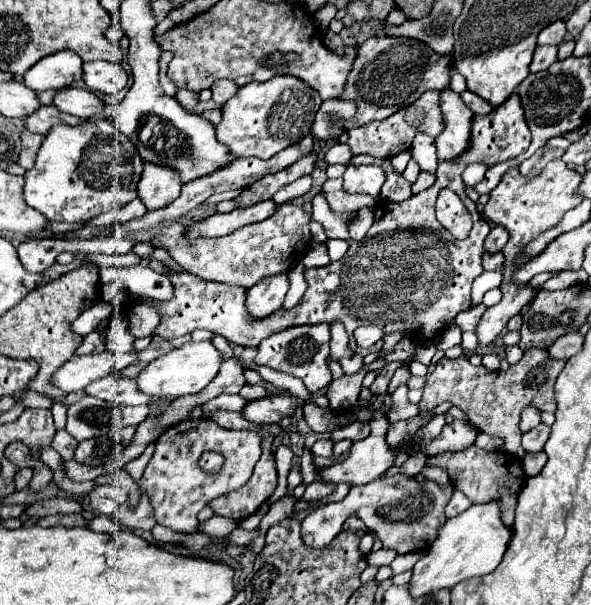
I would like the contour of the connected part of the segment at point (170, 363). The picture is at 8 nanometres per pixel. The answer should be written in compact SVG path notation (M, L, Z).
M188 341L188 343L182 343L180 347L176 347L174 351L160 355L152 363L148 363L148 367L136 379L136 383L138 383L138 389L150 397L192 395L192 393L202 391L218 375L222 359L224 359L222 353L210 341L204 341L204 343Z

